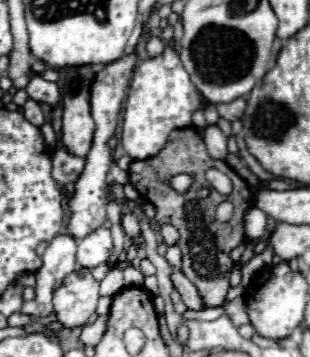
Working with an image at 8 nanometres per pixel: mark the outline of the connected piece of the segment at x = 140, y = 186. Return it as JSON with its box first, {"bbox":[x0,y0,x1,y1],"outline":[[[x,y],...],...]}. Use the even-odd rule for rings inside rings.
{"bbox":[128,128,254,308],"outline":[[[188,128],[188,130],[174,130],[170,134],[172,140],[166,142],[166,146],[160,150],[160,154],[148,158],[148,160],[134,160],[128,168],[130,174],[130,184],[140,192],[140,196],[144,196],[150,204],[156,206],[156,222],[170,222],[172,226],[178,228],[180,232],[180,240],[178,246],[182,250],[182,272],[188,276],[188,280],[198,288],[200,298],[204,302],[206,308],[210,306],[222,306],[226,302],[226,294],[230,290],[230,268],[232,268],[232,258],[230,252],[244,242],[244,222],[242,216],[244,212],[252,206],[254,194],[250,192],[246,180],[240,182],[240,176],[226,164],[226,162],[216,162],[208,156],[206,152],[206,144],[202,140],[202,136]],[[208,168],[218,168],[224,174],[230,174],[230,180],[234,184],[234,190],[228,196],[218,194],[216,190],[212,190],[212,194],[206,200],[198,200],[196,192],[202,186],[210,186],[204,178],[204,172]],[[178,172],[186,172],[190,176],[194,176],[194,188],[190,188],[184,196],[180,196],[178,192],[174,192],[168,186],[168,180],[172,174]],[[220,200],[228,200],[234,206],[234,216],[228,222],[218,222],[216,216],[216,206],[220,204]]]}

